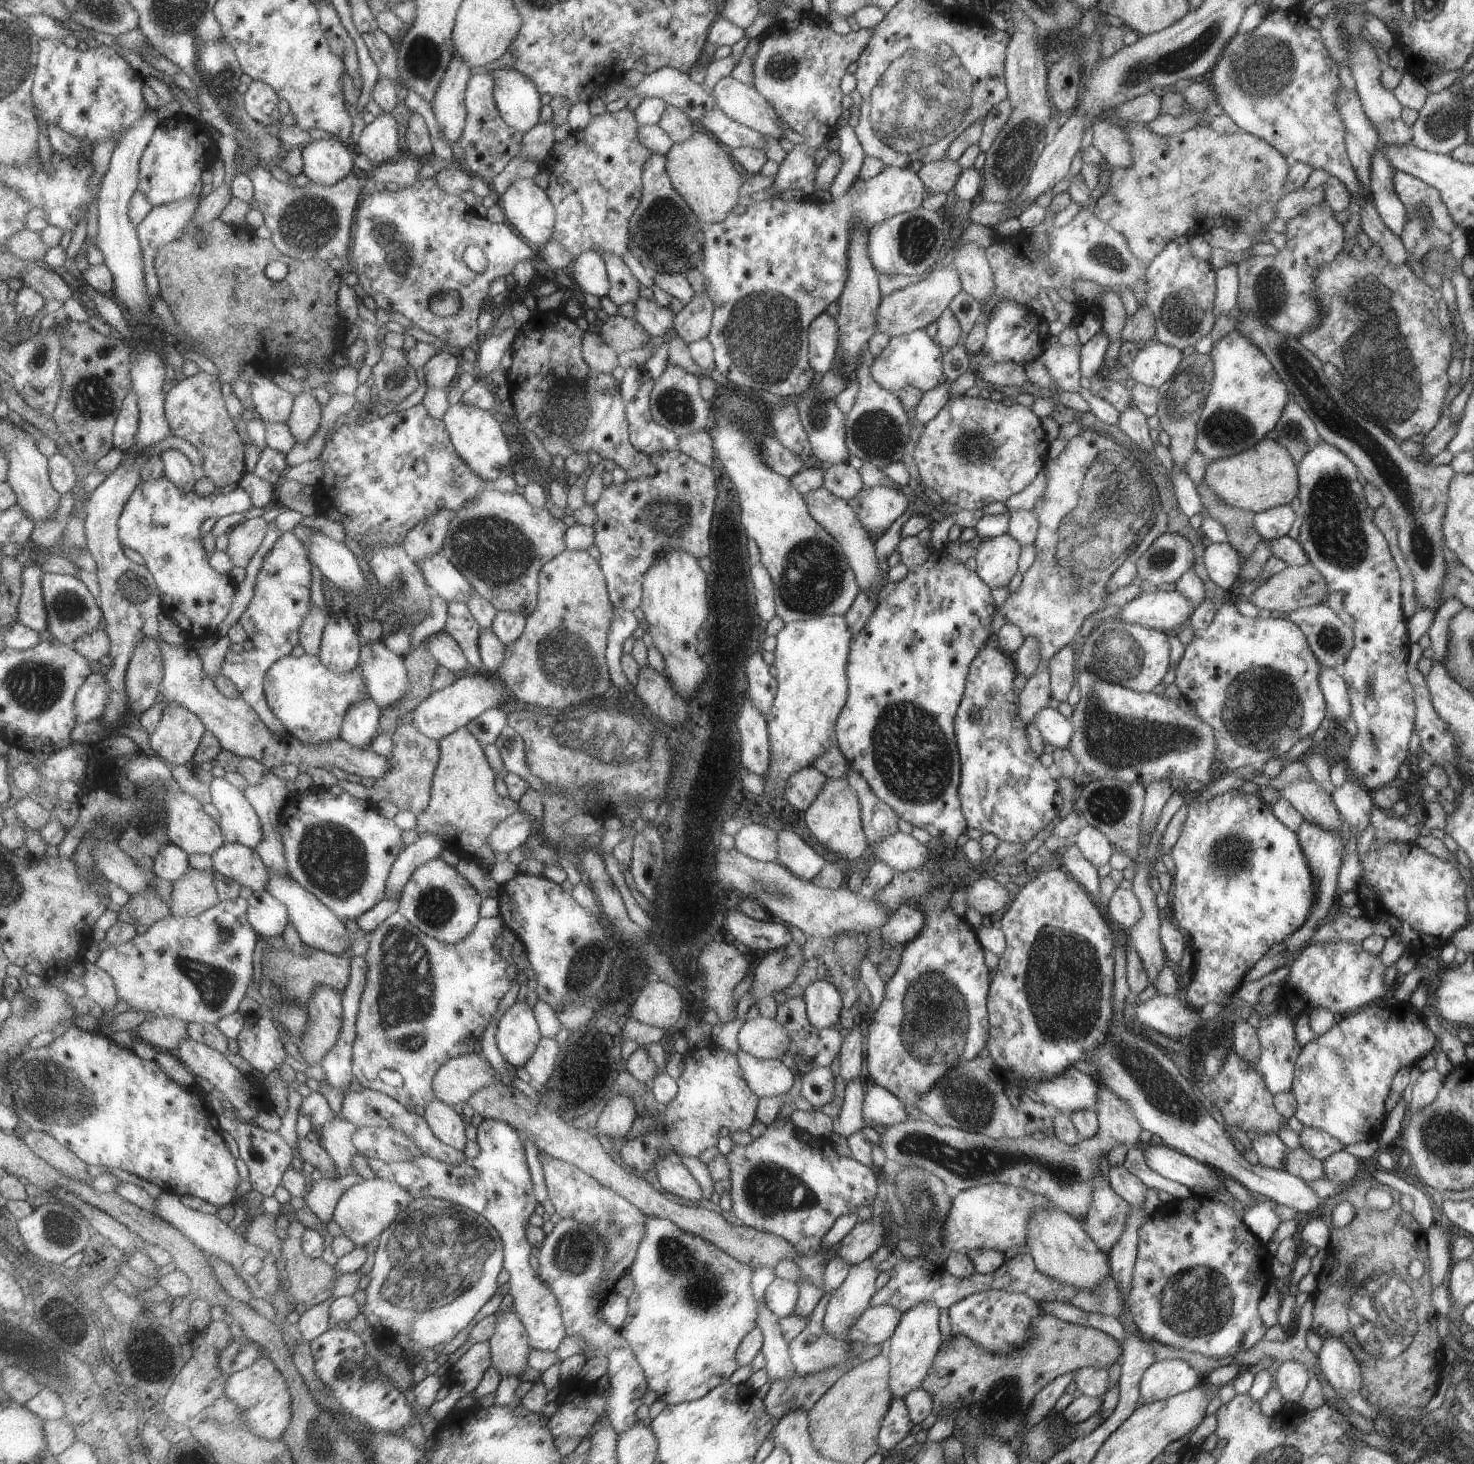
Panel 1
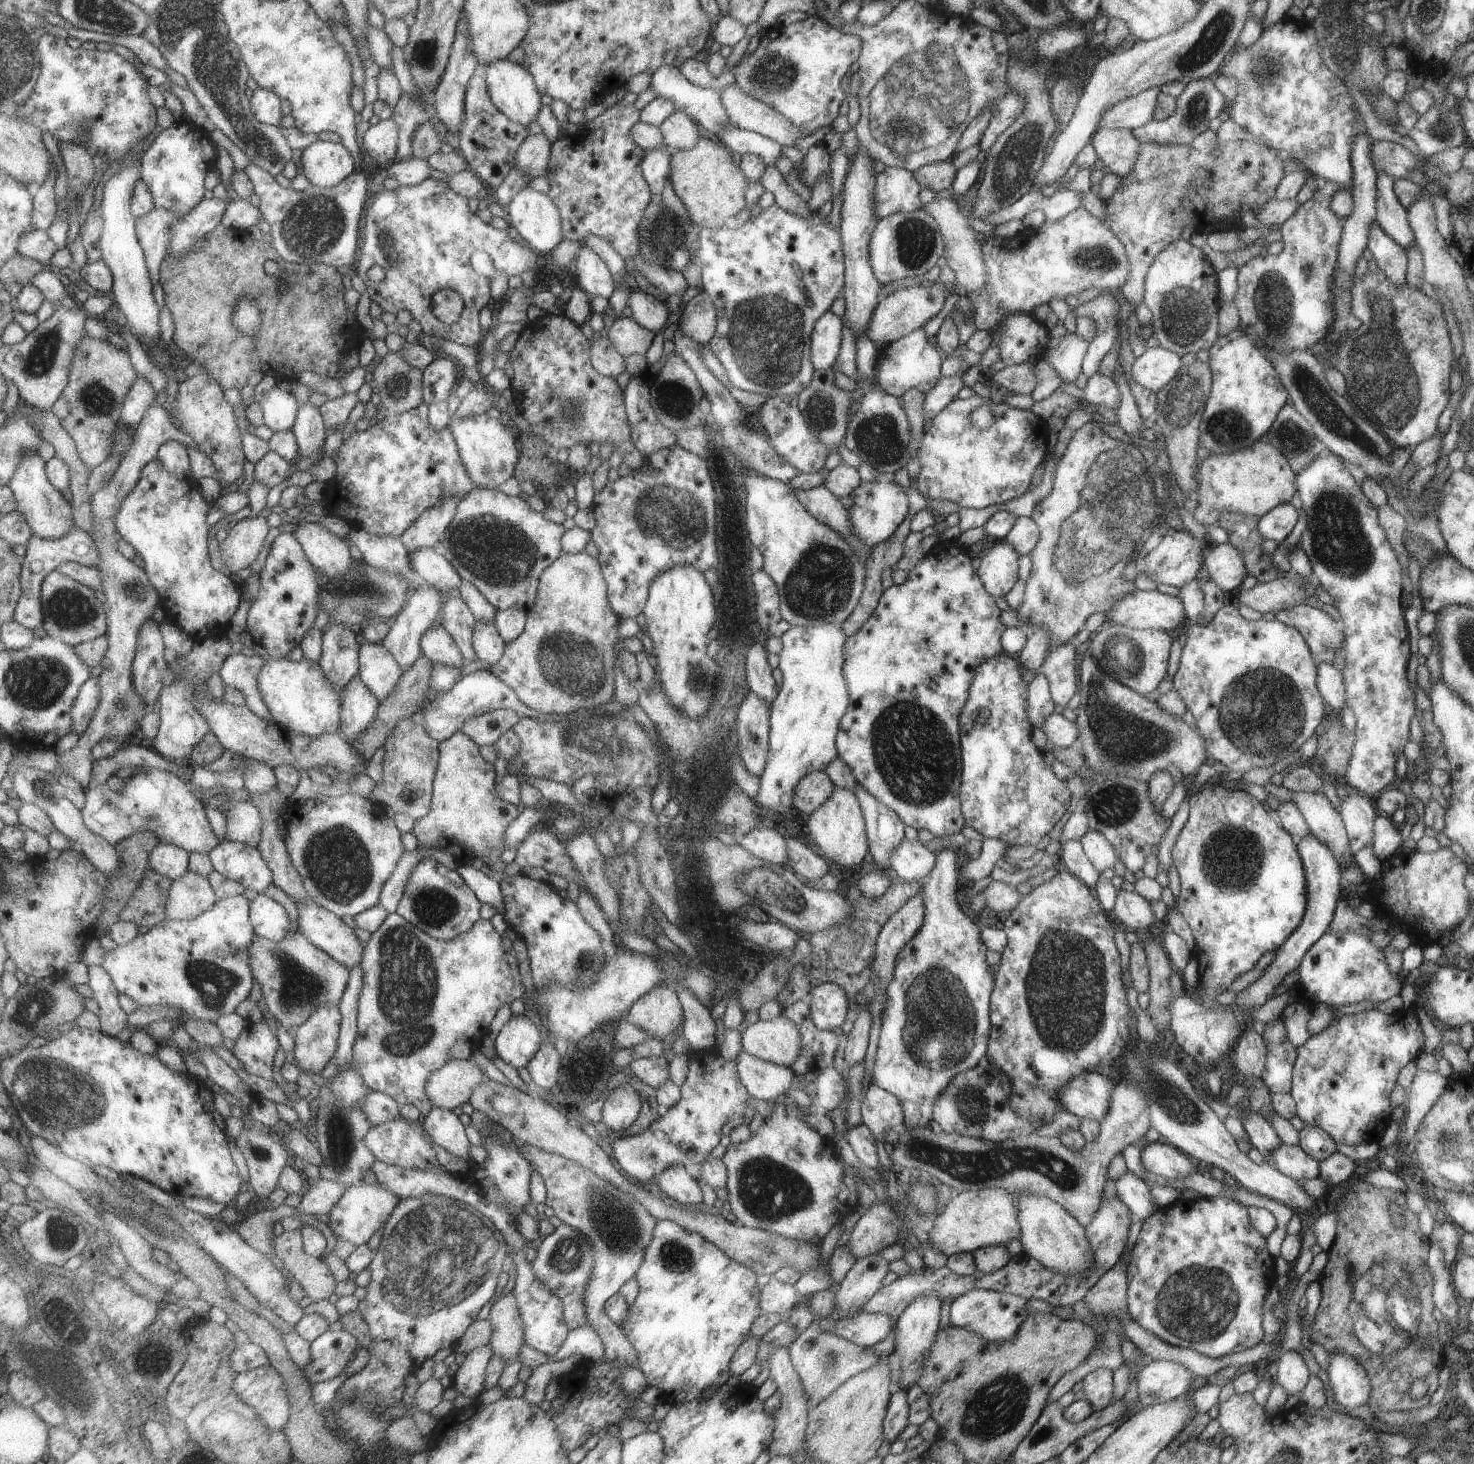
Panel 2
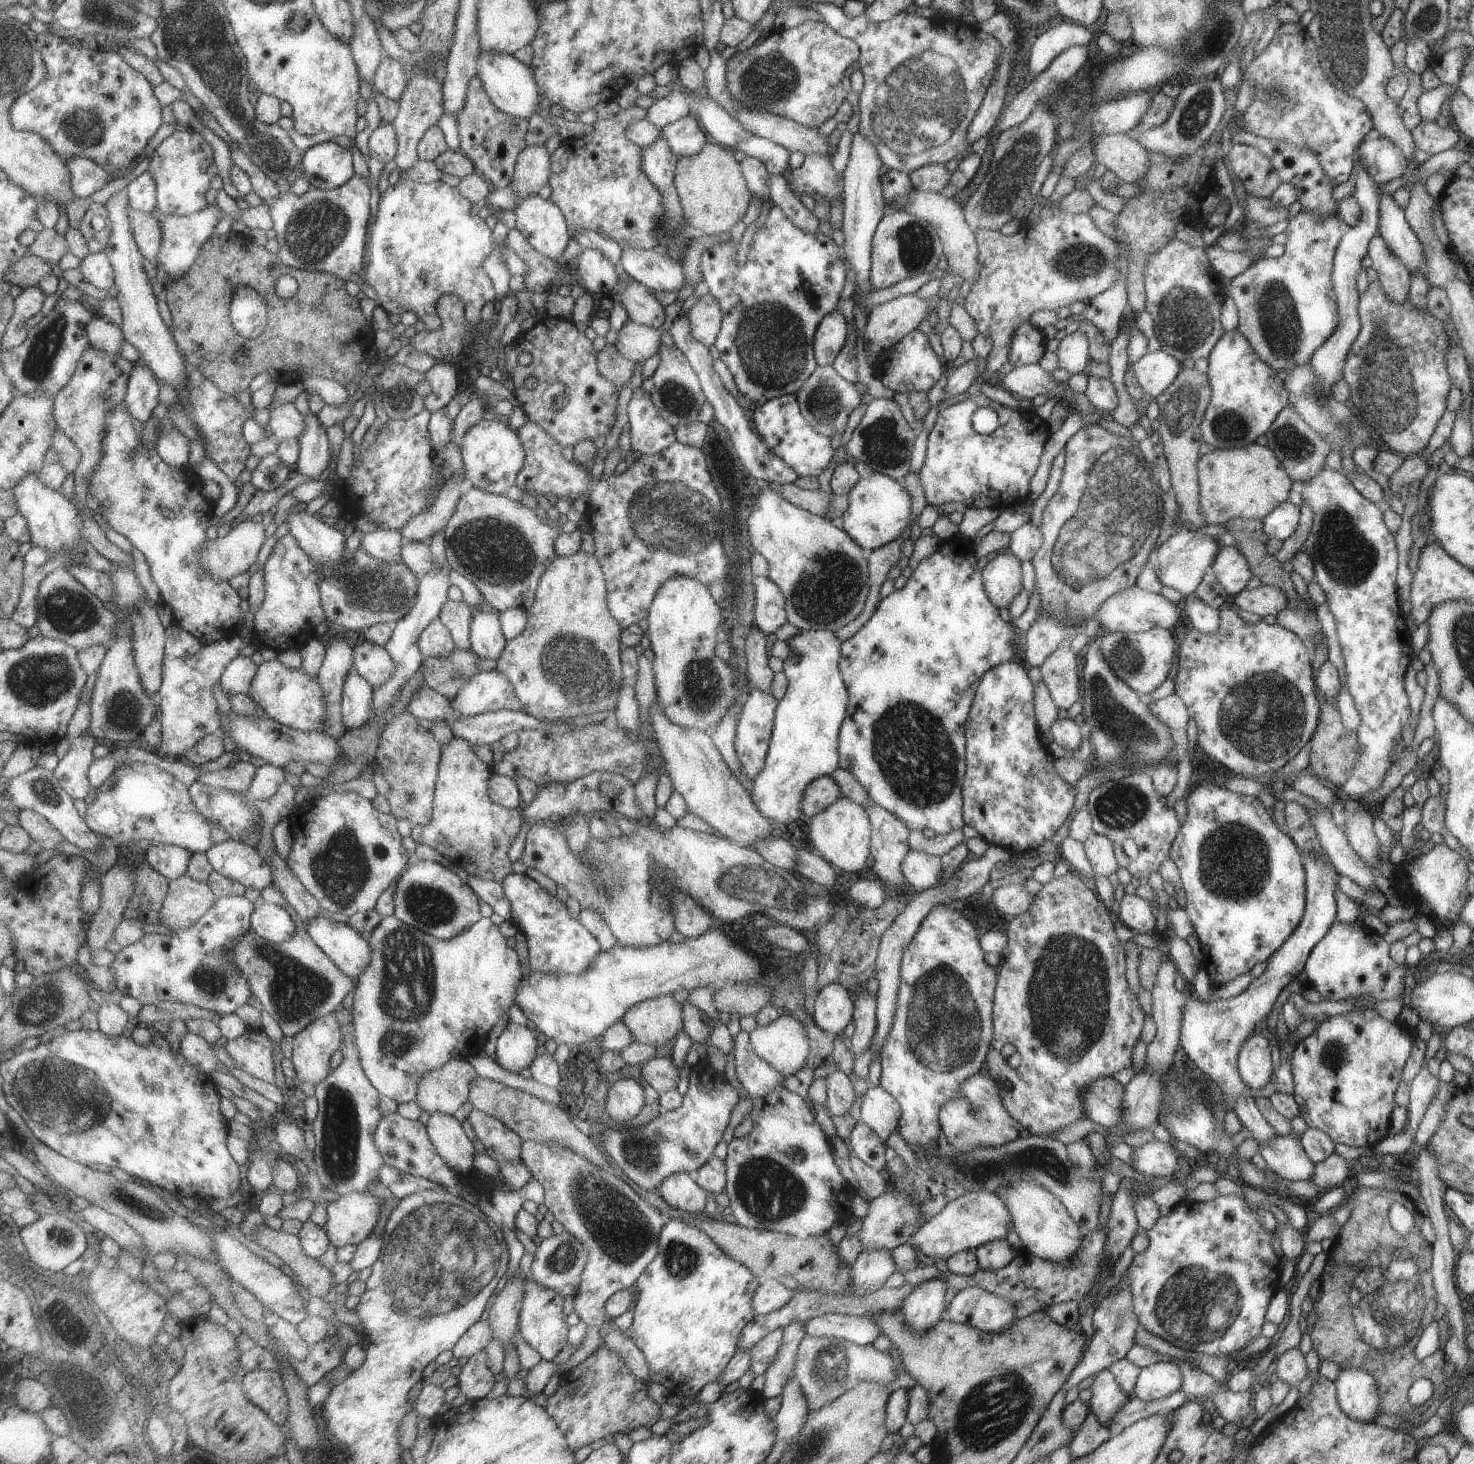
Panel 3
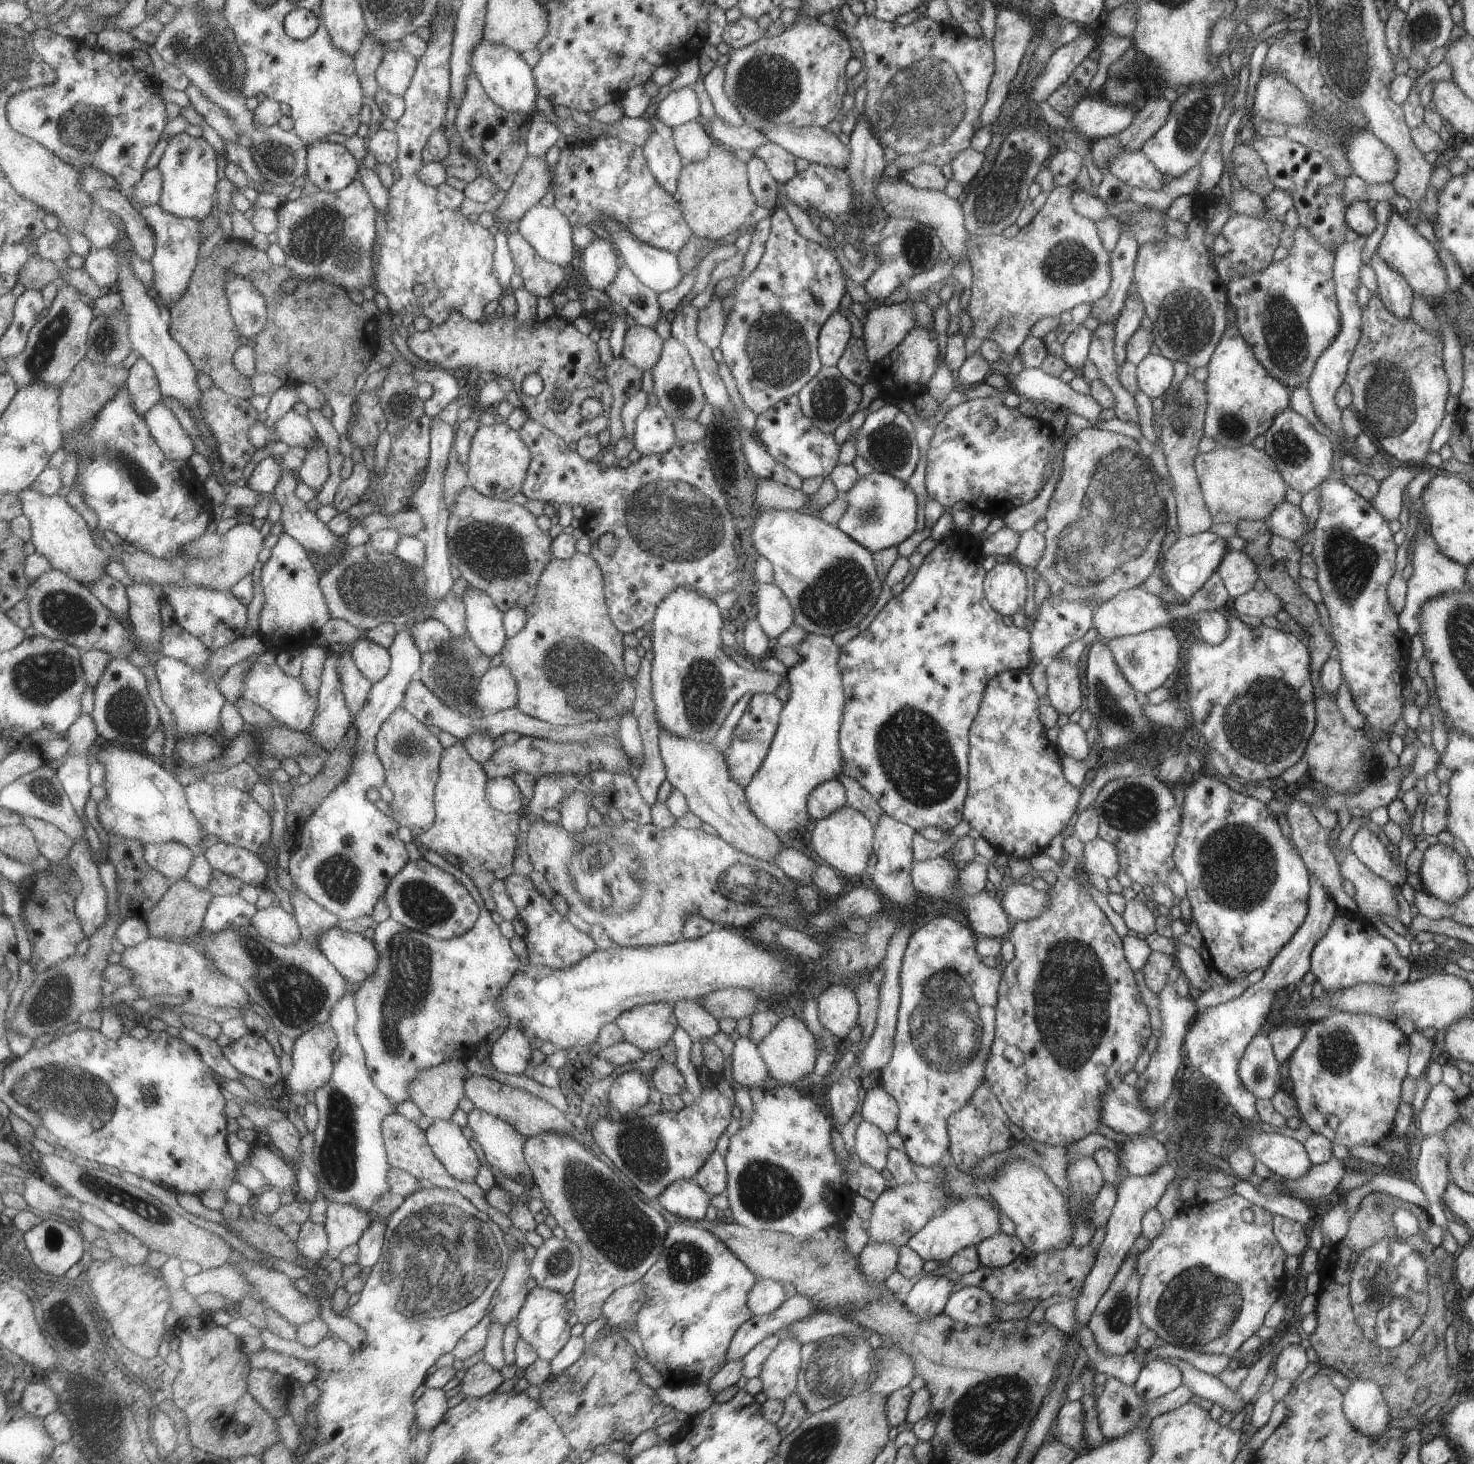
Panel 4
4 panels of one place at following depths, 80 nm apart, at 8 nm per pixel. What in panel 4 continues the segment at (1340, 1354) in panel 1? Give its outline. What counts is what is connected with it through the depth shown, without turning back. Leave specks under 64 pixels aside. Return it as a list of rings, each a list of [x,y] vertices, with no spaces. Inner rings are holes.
[[[1351,1378],[1348,1380],[1347,1390],[1341,1393],[1342,1412],[1350,1426],[1353,1426],[1360,1434],[1369,1438],[1379,1438],[1385,1430],[1388,1430],[1392,1417],[1388,1414],[1388,1407],[1377,1384],[1371,1380]]]

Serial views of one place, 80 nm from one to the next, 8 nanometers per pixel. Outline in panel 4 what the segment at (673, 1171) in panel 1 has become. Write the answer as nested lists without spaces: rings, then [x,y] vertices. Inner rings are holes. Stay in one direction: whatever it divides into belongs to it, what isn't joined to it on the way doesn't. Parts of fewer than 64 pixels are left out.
[[[691,1180],[671,1182],[656,1198],[667,1212],[679,1218],[687,1218],[687,1220],[704,1220],[706,1208],[710,1205],[710,1196]]]

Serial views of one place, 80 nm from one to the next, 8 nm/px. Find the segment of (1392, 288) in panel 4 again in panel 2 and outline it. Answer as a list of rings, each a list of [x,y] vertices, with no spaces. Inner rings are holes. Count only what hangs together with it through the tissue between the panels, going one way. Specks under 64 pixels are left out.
[[[1375,221],[1369,226],[1366,248],[1371,252],[1376,268],[1385,275],[1391,286],[1406,284],[1406,254]]]

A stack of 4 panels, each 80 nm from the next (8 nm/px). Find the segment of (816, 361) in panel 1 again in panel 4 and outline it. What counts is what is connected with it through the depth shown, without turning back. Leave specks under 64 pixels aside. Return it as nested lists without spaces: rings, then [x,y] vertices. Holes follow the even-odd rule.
[[[837,311],[833,312],[825,320],[817,336],[817,354],[821,366],[836,366],[851,336],[851,326],[847,318]]]

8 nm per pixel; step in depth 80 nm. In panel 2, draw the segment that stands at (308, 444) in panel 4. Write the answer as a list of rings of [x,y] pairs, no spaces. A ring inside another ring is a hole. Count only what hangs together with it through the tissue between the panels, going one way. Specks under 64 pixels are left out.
[[[277,384],[269,390],[259,401],[259,406],[263,410],[265,424],[274,433],[292,431],[297,424],[301,406],[293,392],[283,385]]]

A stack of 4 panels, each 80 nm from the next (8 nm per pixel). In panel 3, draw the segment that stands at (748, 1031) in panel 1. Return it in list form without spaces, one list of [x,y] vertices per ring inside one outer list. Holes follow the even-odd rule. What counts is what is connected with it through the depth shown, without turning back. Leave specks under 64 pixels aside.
[[[781,1015],[767,1026],[755,1027],[747,1039],[752,1051],[783,1078],[805,1067],[808,1038],[793,1015]]]

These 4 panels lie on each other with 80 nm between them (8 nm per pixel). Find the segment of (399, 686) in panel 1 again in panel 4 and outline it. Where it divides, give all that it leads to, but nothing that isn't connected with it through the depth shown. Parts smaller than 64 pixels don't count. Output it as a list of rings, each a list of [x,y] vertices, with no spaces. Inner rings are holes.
[[[368,638],[355,642],[352,656],[357,667],[374,684],[385,679],[392,670],[392,655],[389,649]]]

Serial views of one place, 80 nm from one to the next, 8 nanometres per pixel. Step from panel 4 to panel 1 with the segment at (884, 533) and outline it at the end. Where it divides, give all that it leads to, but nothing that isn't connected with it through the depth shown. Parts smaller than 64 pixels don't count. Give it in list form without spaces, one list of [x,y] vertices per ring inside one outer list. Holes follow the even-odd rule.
[[[861,487],[854,498],[859,502],[856,517],[870,536],[880,537],[908,507],[908,500],[897,487]]]

